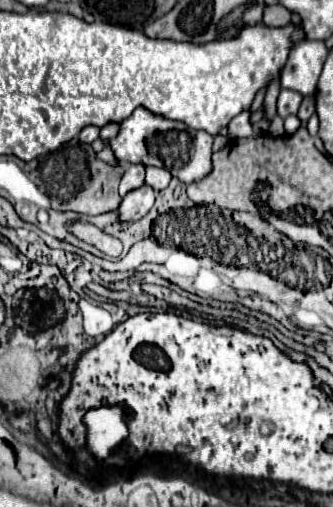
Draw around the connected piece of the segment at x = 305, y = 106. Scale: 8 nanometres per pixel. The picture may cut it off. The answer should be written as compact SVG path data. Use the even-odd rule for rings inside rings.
M307 95L307 97L303 99L303 103L301 103L301 109L299 109L297 117L299 117L303 123L307 123L307 119L313 115L313 111L315 111L315 97L313 97L313 95Z

